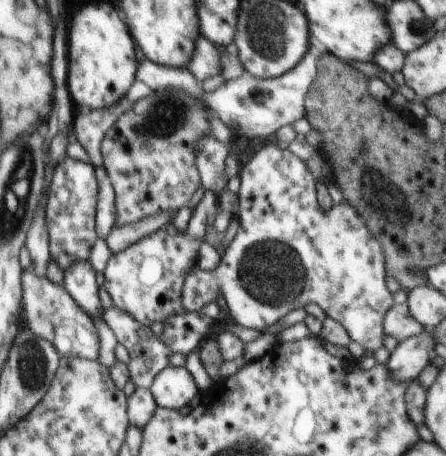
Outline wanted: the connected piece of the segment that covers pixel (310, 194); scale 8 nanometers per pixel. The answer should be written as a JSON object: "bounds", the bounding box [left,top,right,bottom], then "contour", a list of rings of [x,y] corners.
{"bounds":[182,143,395,351],"contour":[[[266,143],[244,166],[241,166],[239,175],[241,179],[239,189],[240,206],[238,209],[240,214],[240,228],[226,248],[226,253],[221,256],[220,265],[218,265],[215,270],[206,271],[196,266],[190,271],[190,275],[186,276],[184,287],[182,287],[182,307],[186,309],[186,312],[198,312],[209,303],[217,301],[218,296],[223,297],[224,301],[226,301],[226,309],[228,309],[227,311],[230,317],[236,321],[236,324],[248,329],[265,329],[282,320],[282,318],[286,317],[293,309],[304,308],[308,303],[316,303],[325,311],[328,317],[335,319],[340,325],[344,326],[344,329],[346,329],[351,339],[356,341],[356,343],[360,343],[366,351],[378,351],[378,349],[384,345],[385,333],[382,327],[384,316],[388,309],[390,309],[390,306],[395,302],[392,298],[392,294],[388,288],[386,288],[385,277],[387,272],[382,245],[380,241],[372,235],[364,219],[362,219],[362,217],[358,215],[358,211],[354,209],[354,205],[346,203],[343,199],[338,205],[332,205],[332,207],[324,213],[316,197],[316,185],[312,171],[308,169],[304,161],[293,154],[288,148],[281,149],[278,145],[272,143]]]}

